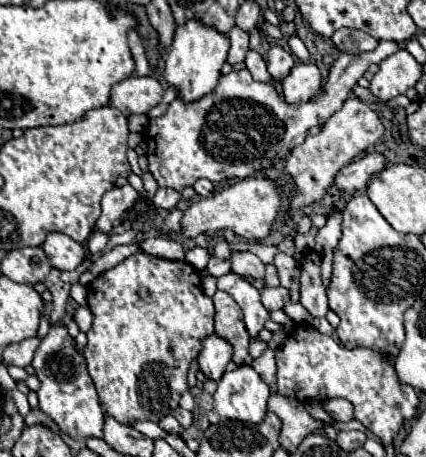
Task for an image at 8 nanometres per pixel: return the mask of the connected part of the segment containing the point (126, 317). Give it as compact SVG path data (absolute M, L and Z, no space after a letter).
M136 252L94 278L86 290L94 322L86 332L88 344L82 354L106 414L122 424L130 424L132 420L158 422L172 414L178 408L180 396L188 390L186 376L200 352L200 340L214 332L214 304L202 290L198 270L184 260L164 260Z

